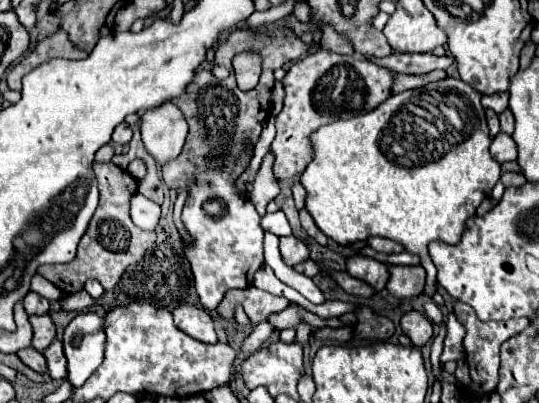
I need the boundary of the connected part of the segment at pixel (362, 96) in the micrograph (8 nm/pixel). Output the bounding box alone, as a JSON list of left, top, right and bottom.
[272,50,394,180]

